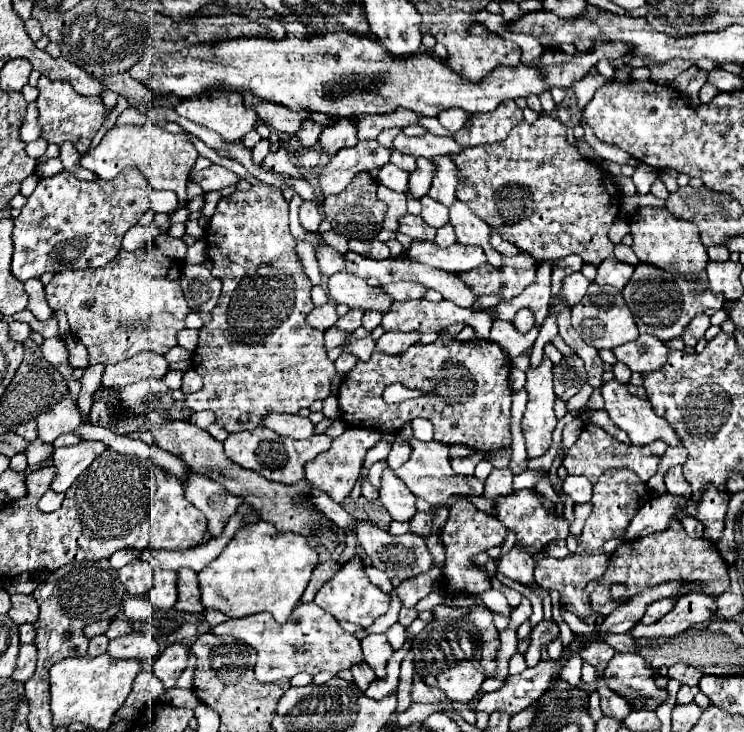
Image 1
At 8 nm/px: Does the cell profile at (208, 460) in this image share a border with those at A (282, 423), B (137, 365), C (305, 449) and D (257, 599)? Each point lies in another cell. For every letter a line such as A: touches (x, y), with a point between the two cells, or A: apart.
A: apart
B: touches (108, 385)
C: touches (255, 471)
D: touches (293, 532)

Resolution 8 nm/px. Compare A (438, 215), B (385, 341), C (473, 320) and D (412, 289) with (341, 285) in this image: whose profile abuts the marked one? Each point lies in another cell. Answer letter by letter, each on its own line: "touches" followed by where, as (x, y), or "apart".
A: apart
B: apart
C: touches (389, 309)
D: touches (388, 294)

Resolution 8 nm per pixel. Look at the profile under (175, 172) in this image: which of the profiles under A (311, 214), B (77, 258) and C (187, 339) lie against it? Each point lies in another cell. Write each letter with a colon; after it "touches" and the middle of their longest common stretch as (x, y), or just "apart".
A: apart
B: touches (126, 168)
C: apart

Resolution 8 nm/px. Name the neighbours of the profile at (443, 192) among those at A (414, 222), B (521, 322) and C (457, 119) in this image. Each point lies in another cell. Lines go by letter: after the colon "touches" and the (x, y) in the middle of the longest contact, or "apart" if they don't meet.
A: apart
B: apart
C: apart

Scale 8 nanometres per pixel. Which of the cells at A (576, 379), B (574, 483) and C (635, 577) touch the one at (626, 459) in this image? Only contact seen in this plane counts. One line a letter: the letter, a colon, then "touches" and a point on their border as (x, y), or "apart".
A: apart
B: touches (583, 476)
C: apart

